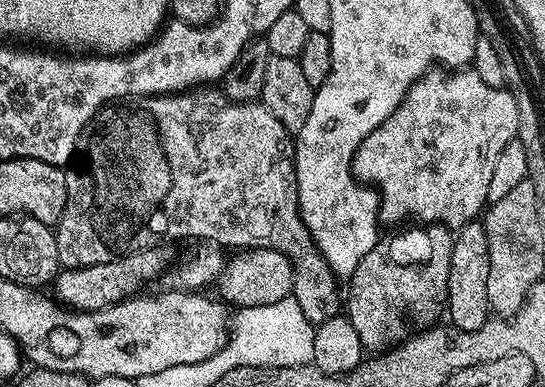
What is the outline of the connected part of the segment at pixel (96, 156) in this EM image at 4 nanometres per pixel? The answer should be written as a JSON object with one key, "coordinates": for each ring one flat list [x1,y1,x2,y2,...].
{"coordinates":[[206,86,201,90,175,92,169,96,148,96,123,103,121,106,101,108,80,134,76,159,72,166,65,169,65,173,68,198,64,206,64,214,58,220,54,234,58,263,63,269,96,266,116,256,127,256,130,252,138,252,151,243,150,232,167,232,174,240,182,240,185,236,195,236,196,239,202,240,198,242,213,242,226,250,229,248,236,248,234,250,271,248,277,252,283,252,292,262,296,281,296,299,300,302,300,308,306,312,306,317,311,324,315,326,324,324,327,320,339,315,339,277,335,276,333,270,328,266,324,254,320,254,300,212,296,162,294,161,294,136,288,130,284,130,284,126,280,126,276,114,267,110,265,104,261,102,238,104,235,100,226,97,225,91,214,86]]}

